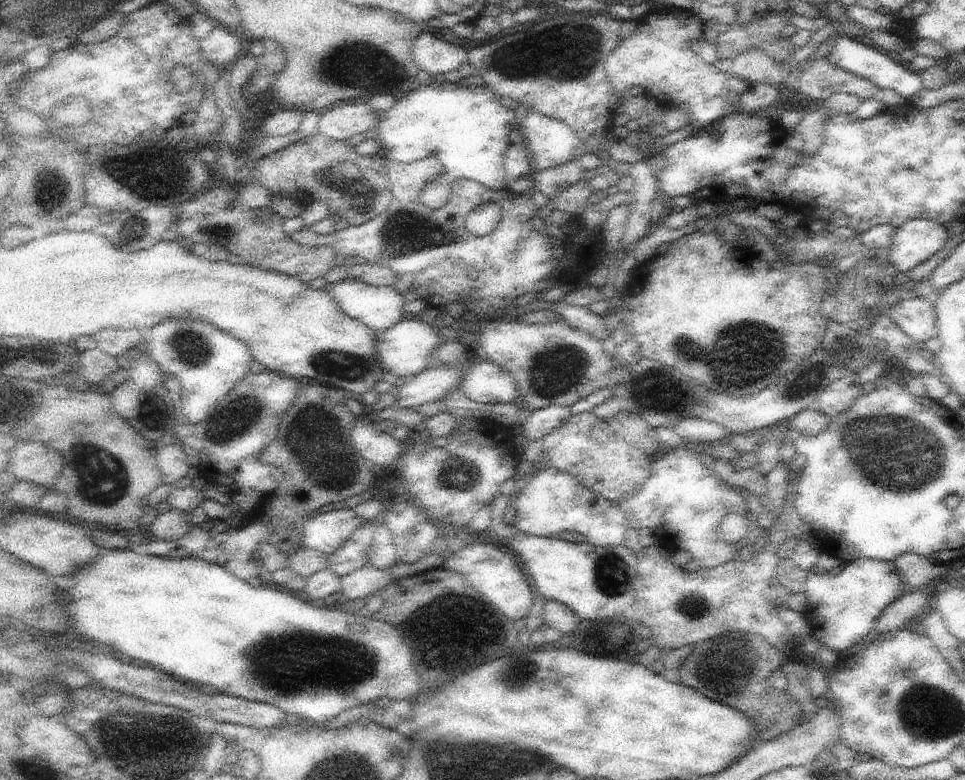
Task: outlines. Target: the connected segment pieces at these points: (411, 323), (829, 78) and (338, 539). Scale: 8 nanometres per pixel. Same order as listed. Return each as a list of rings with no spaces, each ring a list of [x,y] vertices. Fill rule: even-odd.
[[[423,317],[403,318],[396,326],[385,330],[383,333],[377,333],[377,357],[382,370],[393,378],[406,378],[423,372],[430,366],[430,357],[432,352],[442,345],[445,338],[438,334],[438,330],[429,326]]]
[[[827,56],[804,64],[798,91],[810,96],[815,103],[836,93],[856,95],[865,101],[876,96],[880,90],[873,82],[832,64]]]
[[[328,508],[308,519],[303,530],[302,545],[309,549],[319,550],[326,556],[336,552],[354,531],[366,520],[358,516],[352,508]]]

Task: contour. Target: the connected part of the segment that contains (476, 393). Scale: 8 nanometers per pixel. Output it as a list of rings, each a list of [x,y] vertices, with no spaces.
[[[490,360],[472,361],[463,376],[460,389],[478,404],[514,403],[519,386],[509,371]]]

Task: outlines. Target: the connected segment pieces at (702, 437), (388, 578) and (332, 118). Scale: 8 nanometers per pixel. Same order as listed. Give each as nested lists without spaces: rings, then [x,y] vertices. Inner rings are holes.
[[[688,417],[678,421],[673,427],[674,432],[683,438],[684,445],[712,444],[724,439],[725,428],[714,421],[707,421],[700,417]]]
[[[368,564],[342,578],[341,591],[346,598],[355,601],[375,595],[395,580],[388,569],[380,570]]]
[[[341,102],[323,113],[318,133],[337,141],[350,140],[355,134],[376,129],[379,118],[380,112],[364,102]]]

